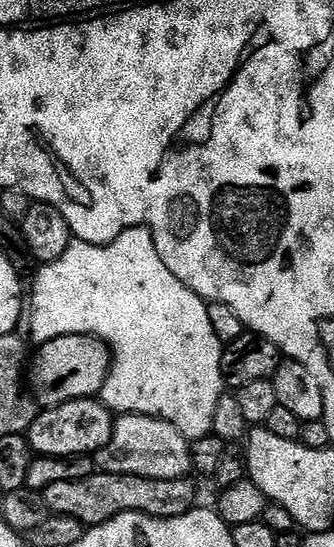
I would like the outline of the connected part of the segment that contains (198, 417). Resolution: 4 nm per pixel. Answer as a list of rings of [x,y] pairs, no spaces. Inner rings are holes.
[[[129,227],[125,230],[121,236],[119,236],[115,241],[111,241],[110,243],[106,243],[103,247],[97,247],[93,243],[83,243],[80,241],[74,241],[70,243],[69,248],[67,249],[67,253],[63,253],[63,257],[59,257],[59,261],[51,261],[50,263],[38,266],[36,268],[35,274],[32,276],[31,282],[33,282],[33,291],[31,293],[31,319],[27,321],[27,327],[29,323],[29,333],[32,339],[35,341],[34,344],[36,346],[41,346],[45,344],[47,341],[55,340],[56,337],[63,336],[71,336],[71,335],[91,335],[95,336],[97,339],[101,339],[105,342],[110,351],[110,368],[107,377],[107,381],[104,383],[104,387],[100,393],[100,400],[105,404],[106,407],[109,408],[114,414],[122,415],[122,414],[135,414],[135,415],[147,415],[147,416],[155,416],[157,419],[163,419],[169,421],[169,423],[175,425],[180,432],[183,433],[185,439],[194,440],[194,439],[202,439],[203,437],[212,434],[214,427],[214,415],[215,409],[218,407],[218,402],[221,399],[221,396],[225,393],[224,379],[222,377],[222,353],[224,351],[224,344],[221,344],[219,341],[219,337],[215,334],[215,329],[211,326],[211,319],[209,313],[209,306],[206,303],[206,300],[199,298],[199,296],[194,293],[193,290],[187,289],[185,285],[169,269],[167,269],[167,265],[163,264],[162,258],[159,257],[158,250],[155,249],[155,241],[154,237],[149,232],[148,227]]]

